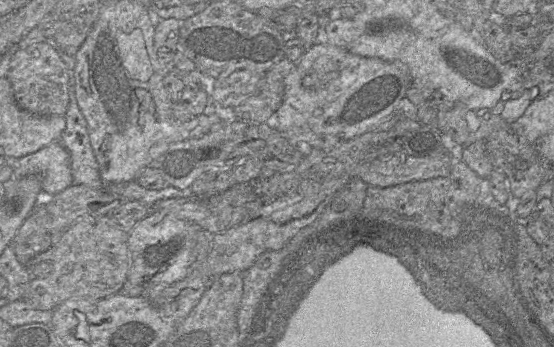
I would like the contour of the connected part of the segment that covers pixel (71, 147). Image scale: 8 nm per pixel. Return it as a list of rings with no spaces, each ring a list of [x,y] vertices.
[[[33,28],[19,43],[18,49],[24,49],[34,43],[47,43],[50,45],[60,56],[64,62],[68,74],[69,74],[69,105],[65,115],[65,129],[61,135],[59,142],[63,145],[65,150],[69,154],[70,159],[70,168],[73,178],[72,185],[85,185],[91,188],[104,188],[104,183],[101,179],[98,164],[93,153],[93,149],[90,144],[90,139],[88,135],[87,123],[82,115],[79,106],[76,101],[75,91],[76,91],[76,77],[75,77],[75,68],[76,61],[75,57],[69,56],[66,54],[59,45],[54,41],[54,39],[46,37],[42,32],[37,28]]]

